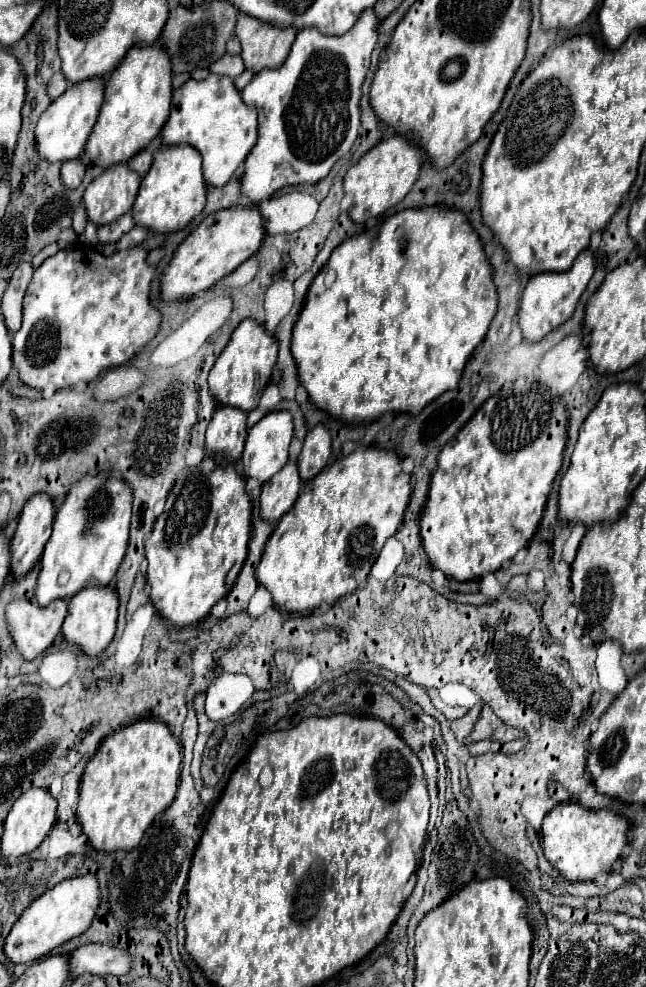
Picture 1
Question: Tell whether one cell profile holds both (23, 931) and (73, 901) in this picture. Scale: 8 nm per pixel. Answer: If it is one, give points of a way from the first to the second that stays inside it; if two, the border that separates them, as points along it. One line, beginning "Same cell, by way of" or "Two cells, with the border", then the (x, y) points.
Same cell, by way of (41, 924)

